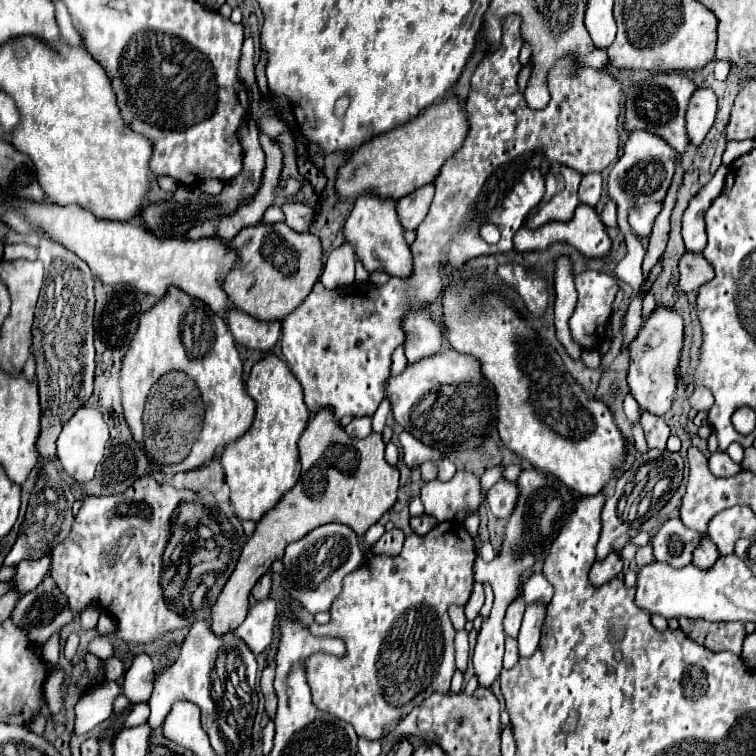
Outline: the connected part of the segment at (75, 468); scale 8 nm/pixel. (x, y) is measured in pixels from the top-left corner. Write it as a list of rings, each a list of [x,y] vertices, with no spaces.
[[[80,406],[74,416],[64,424],[58,442],[56,442],[56,456],[64,468],[64,472],[68,476],[72,476],[76,482],[90,482],[94,478],[96,466],[100,464],[102,456],[104,456],[104,446],[108,442],[110,434],[108,434],[108,426],[100,414],[98,408],[94,406]]]

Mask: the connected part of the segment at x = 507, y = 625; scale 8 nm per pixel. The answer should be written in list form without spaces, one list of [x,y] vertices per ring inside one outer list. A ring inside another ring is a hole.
[[[518,598],[514,604],[510,604],[510,608],[506,610],[506,618],[504,618],[504,632],[512,638],[518,636],[520,624],[522,624],[522,614],[526,610],[526,602],[524,598]]]

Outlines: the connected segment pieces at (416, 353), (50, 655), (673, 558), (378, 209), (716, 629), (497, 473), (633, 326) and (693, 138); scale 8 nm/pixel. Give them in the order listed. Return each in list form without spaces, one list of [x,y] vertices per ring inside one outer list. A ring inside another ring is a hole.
[[[428,308],[408,316],[404,322],[404,330],[406,330],[404,348],[406,348],[407,365],[412,364],[414,360],[422,360],[426,356],[432,356],[440,350],[442,332],[430,320]]]
[[[56,632],[56,634],[52,635],[52,638],[50,638],[50,640],[44,644],[43,655],[44,658],[46,658],[44,660],[52,665],[56,665],[59,660],[60,650],[60,636],[59,632]]]
[[[668,518],[652,536],[654,558],[674,568],[688,566],[692,562],[692,552],[702,538],[704,534],[686,528],[680,518]]]
[[[370,192],[358,196],[344,224],[344,236],[348,242],[356,244],[356,258],[364,264],[368,272],[384,270],[390,276],[400,276],[400,278],[410,276],[410,268],[412,268],[410,248],[404,240],[404,228],[396,214],[396,200],[380,198],[378,194],[370,194]]]
[[[682,618],[680,630],[694,642],[714,652],[730,650],[734,654],[740,654],[742,642],[746,638],[742,622],[708,622],[704,618]]]
[[[504,464],[486,470],[484,476],[482,476],[480,480],[482,480],[482,492],[486,494],[487,490],[492,488],[492,482],[500,482],[500,480],[504,480]]]
[[[638,292],[634,296],[634,300],[628,306],[628,314],[626,314],[626,326],[624,326],[624,344],[622,350],[626,350],[626,344],[630,344],[630,340],[636,336],[640,324],[642,324],[642,292]]]
[[[696,88],[686,112],[686,130],[692,144],[700,144],[716,118],[716,94],[710,88]]]

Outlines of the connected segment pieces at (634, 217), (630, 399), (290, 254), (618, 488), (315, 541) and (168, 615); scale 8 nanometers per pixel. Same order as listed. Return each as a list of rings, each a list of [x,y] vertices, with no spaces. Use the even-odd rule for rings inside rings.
[[[644,204],[642,208],[634,208],[634,212],[630,212],[628,222],[638,238],[650,236],[654,220],[660,214],[660,210],[662,210],[662,204]]]
[[[626,394],[626,398],[624,398],[624,402],[622,402],[622,408],[624,408],[624,414],[626,414],[626,418],[630,420],[630,422],[634,422],[636,418],[638,418],[638,404],[636,404],[636,400],[634,400],[634,396],[632,394]]]
[[[284,222],[280,224],[258,224],[246,226],[230,240],[230,246],[238,252],[238,264],[232,270],[232,276],[222,284],[234,306],[258,320],[282,320],[290,312],[294,312],[306,296],[312,292],[312,286],[318,282],[322,274],[322,242],[316,234],[300,234],[288,228]]]
[[[652,449],[644,455],[639,454],[633,467],[616,481],[612,496],[606,496],[606,502],[604,502],[604,508],[602,508],[602,532],[600,532],[600,540],[598,540],[598,546],[596,546],[596,560],[604,560],[612,552],[614,540],[618,536],[626,534],[632,528],[632,524],[628,520],[620,518],[620,514],[618,514],[618,502],[623,494],[625,494],[630,479],[634,479],[640,467],[640,460],[657,460],[662,457],[662,453],[664,455],[665,451]]]
[[[326,524],[312,530],[308,536],[298,540],[298,544],[290,544],[284,554],[284,572],[282,572],[282,588],[310,612],[328,612],[332,602],[342,592],[342,580],[350,572],[358,570],[364,564],[364,554],[358,548],[358,536],[352,528],[344,524]]]
[[[142,476],[118,496],[88,496],[74,518],[70,536],[50,552],[50,576],[66,594],[68,606],[78,612],[82,610],[82,598],[92,598],[98,606],[102,606],[102,610],[114,614],[118,620],[116,638],[128,646],[148,646],[174,630],[188,628],[190,620],[184,616],[174,616],[174,612],[166,608],[166,598],[160,584],[162,554],[156,556],[156,552],[164,552],[170,540],[170,516],[178,506],[178,500],[186,498],[190,498],[190,492],[176,490],[170,484],[160,484],[152,476]]]

